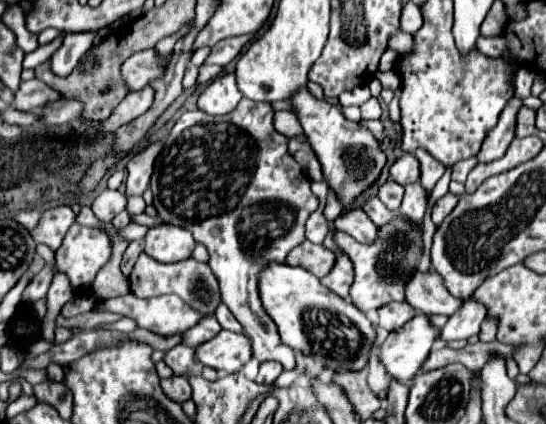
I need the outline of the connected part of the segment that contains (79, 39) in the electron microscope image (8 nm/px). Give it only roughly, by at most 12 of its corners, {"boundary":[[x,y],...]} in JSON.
{"boundary":[[94,32],[68,34],[50,68],[68,76],[88,52]]}

